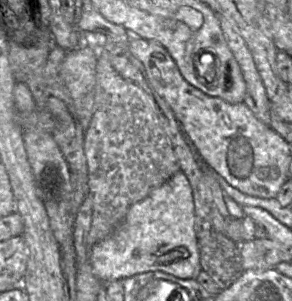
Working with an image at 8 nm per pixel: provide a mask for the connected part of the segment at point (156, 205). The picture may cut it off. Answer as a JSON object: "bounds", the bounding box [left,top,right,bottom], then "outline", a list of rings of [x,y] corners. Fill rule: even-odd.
{"bounds":[89,171,202,283],"outline":[[[181,171],[174,173],[162,186],[150,192],[142,201],[133,204],[115,231],[109,237],[91,247],[89,262],[94,275],[103,283],[154,271],[161,271],[180,279],[196,279],[202,271],[202,267],[195,232],[192,188],[186,175]]]}

